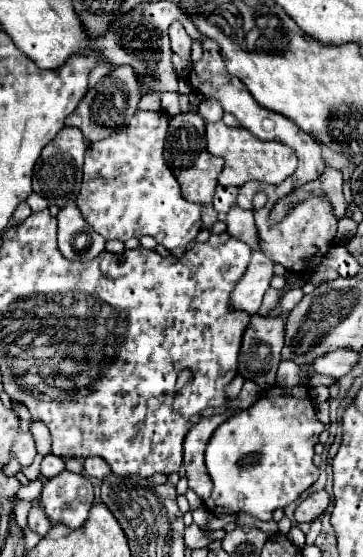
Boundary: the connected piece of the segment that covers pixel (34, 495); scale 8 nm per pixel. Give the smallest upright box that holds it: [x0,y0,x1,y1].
[18,481,42,501]

